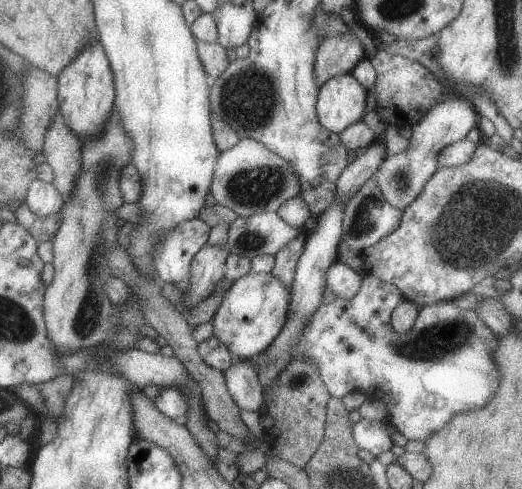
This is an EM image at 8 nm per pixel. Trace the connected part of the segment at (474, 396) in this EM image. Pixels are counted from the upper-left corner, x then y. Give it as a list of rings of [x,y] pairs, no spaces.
[[[366,274],[361,278],[361,287],[359,287],[359,291],[357,291],[351,299],[344,300],[335,298],[331,303],[319,305],[319,307],[315,309],[315,313],[307,317],[307,323],[305,323],[305,327],[303,327],[301,335],[297,337],[297,341],[295,341],[295,345],[293,345],[293,351],[291,351],[291,359],[297,359],[297,357],[309,357],[309,359],[315,361],[321,383],[323,383],[323,387],[327,389],[327,393],[329,393],[330,397],[342,398],[349,392],[363,391],[367,398],[377,399],[387,407],[387,413],[389,414],[387,418],[379,421],[369,421],[369,419],[361,418],[358,422],[354,423],[351,428],[353,441],[355,441],[355,445],[357,445],[358,449],[369,451],[375,458],[378,455],[381,455],[383,451],[387,451],[393,446],[393,441],[387,427],[393,428],[396,432],[404,435],[408,440],[427,441],[427,438],[431,433],[435,433],[435,431],[439,431],[439,429],[443,429],[443,427],[447,425],[449,417],[453,417],[455,413],[465,413],[465,411],[469,411],[469,409],[479,409],[479,407],[485,405],[485,401],[493,395],[493,389],[497,389],[497,375],[499,375],[499,373],[497,373],[497,369],[495,369],[495,365],[493,365],[493,359],[491,359],[491,349],[497,345],[497,341],[495,341],[495,337],[493,337],[495,334],[485,325],[485,323],[483,323],[483,321],[481,321],[481,319],[477,319],[477,313],[475,313],[474,310],[461,309],[452,301],[439,301],[437,303],[432,303],[431,305],[424,305],[423,307],[418,308],[413,327],[411,327],[407,333],[400,334],[395,333],[395,331],[391,329],[389,321],[391,312],[402,300],[402,295],[395,287],[393,287],[393,285],[381,281],[373,275]]]

